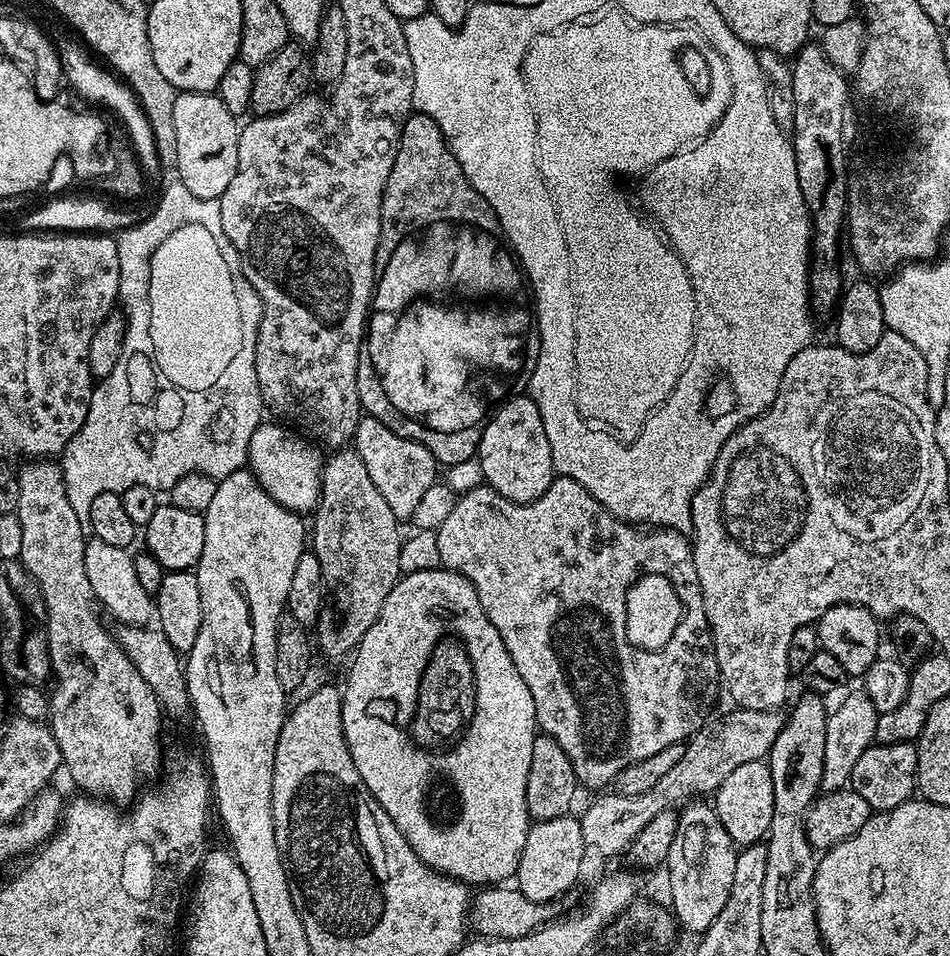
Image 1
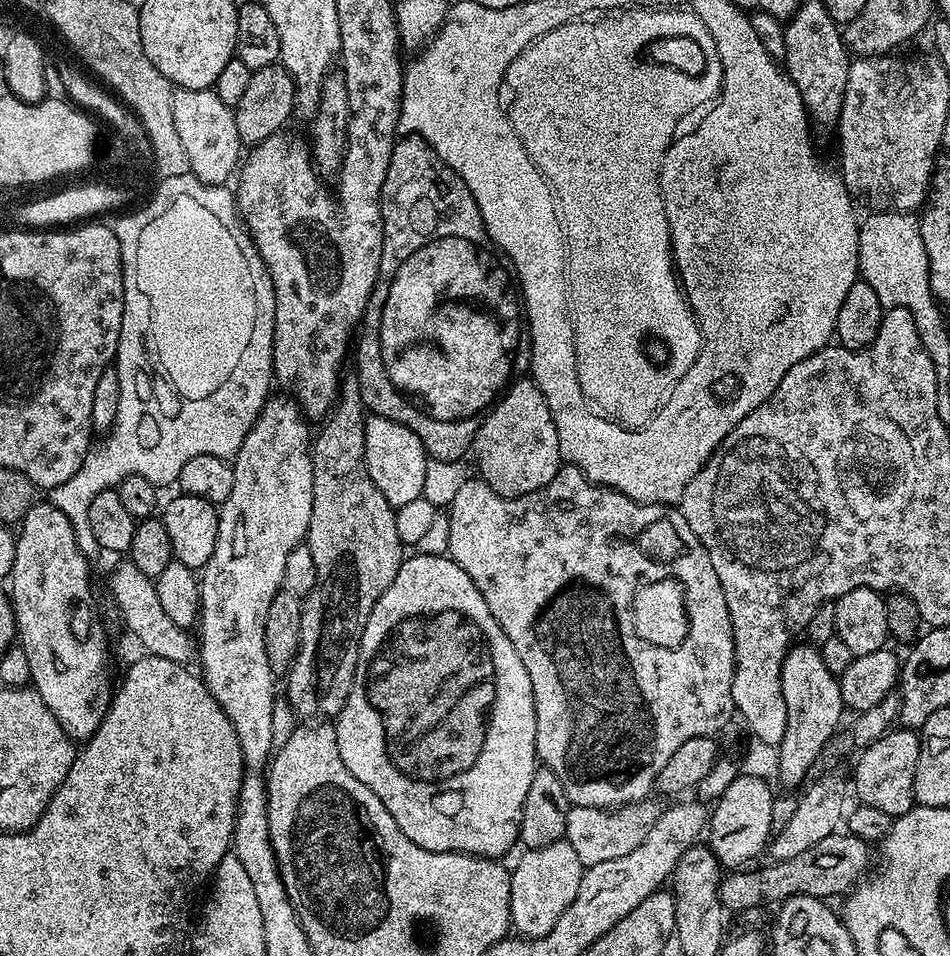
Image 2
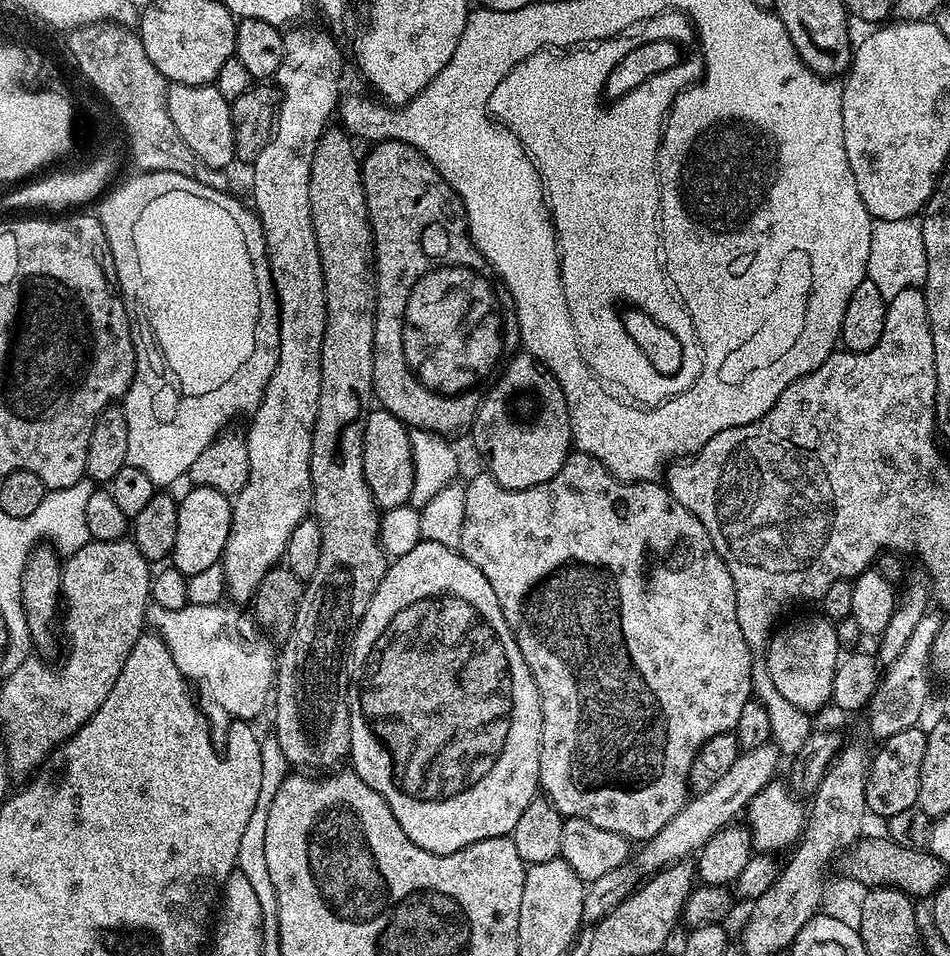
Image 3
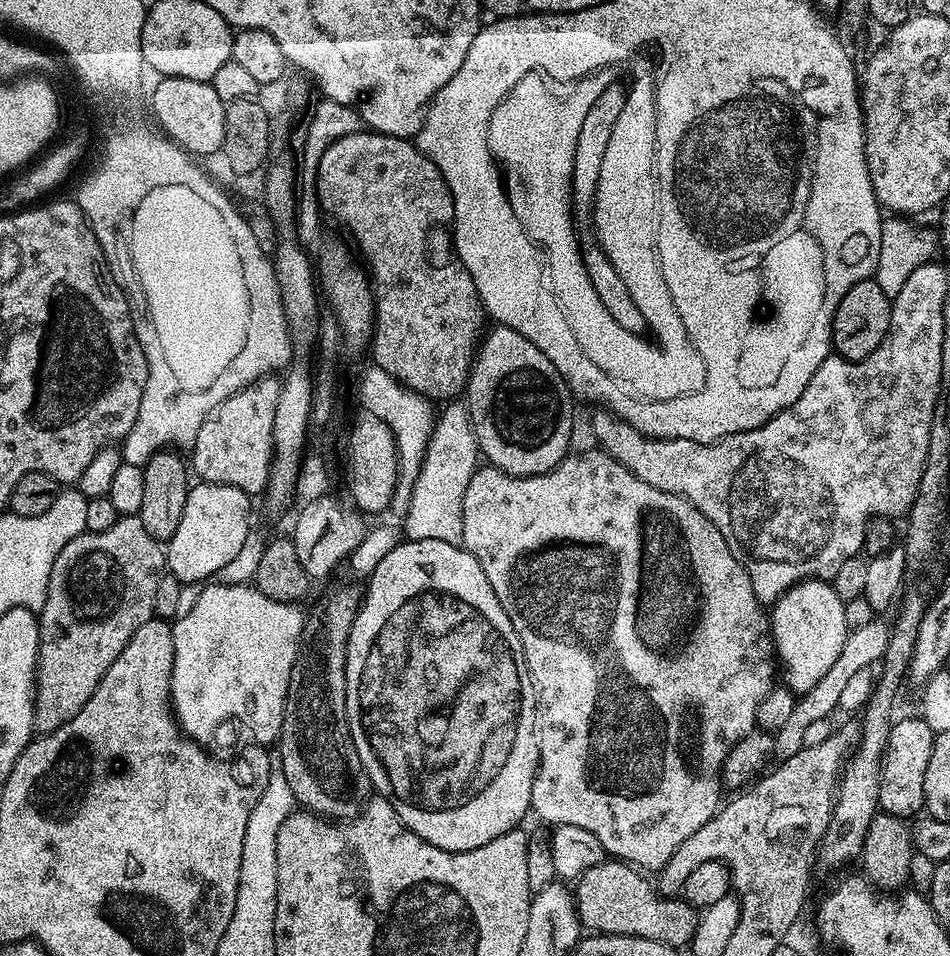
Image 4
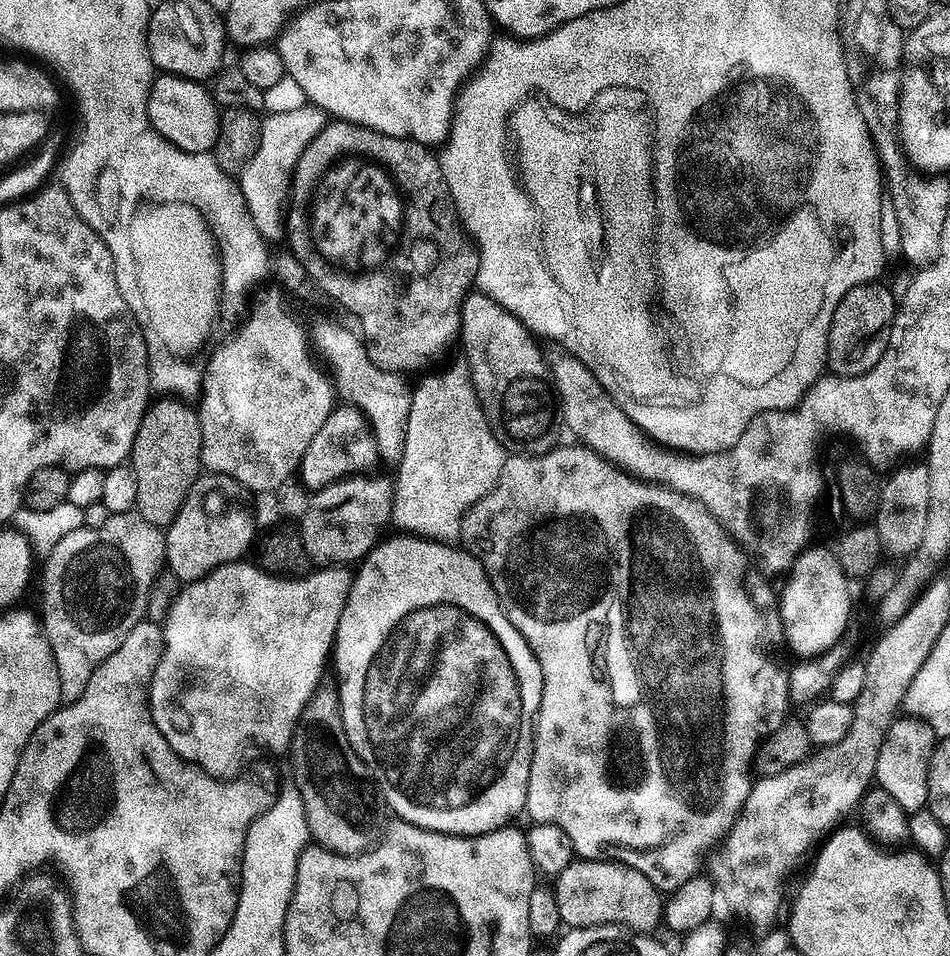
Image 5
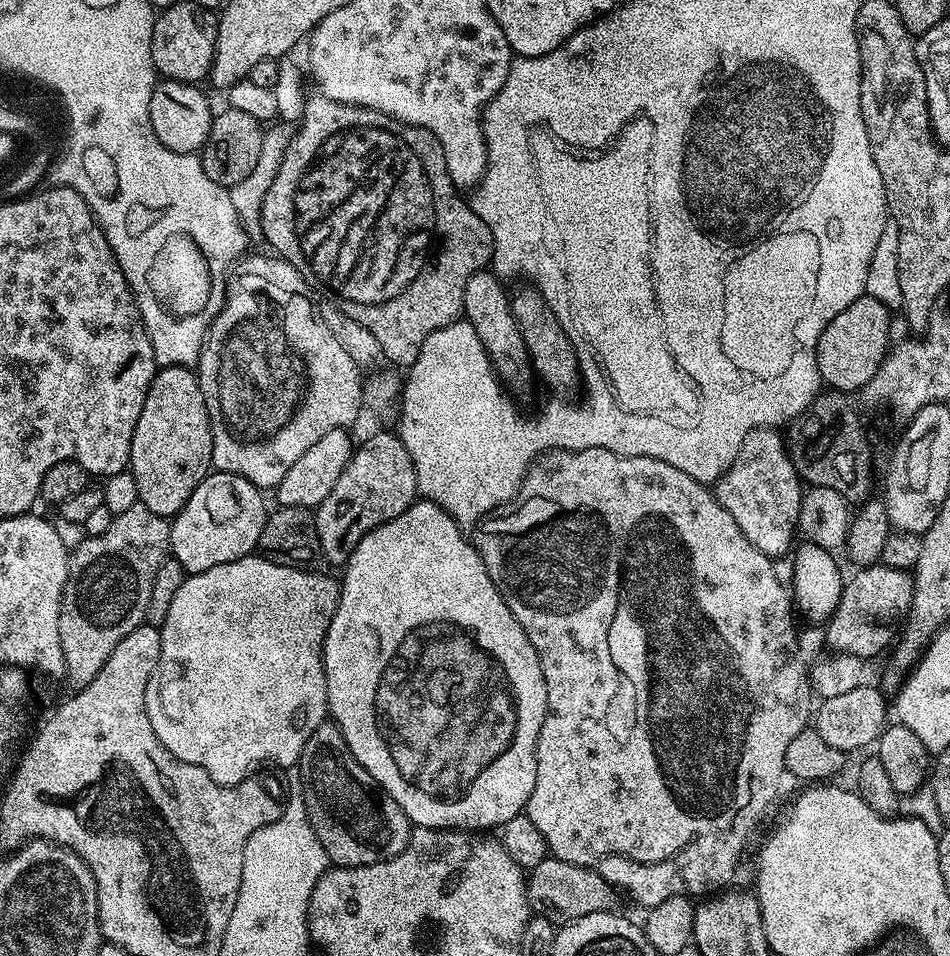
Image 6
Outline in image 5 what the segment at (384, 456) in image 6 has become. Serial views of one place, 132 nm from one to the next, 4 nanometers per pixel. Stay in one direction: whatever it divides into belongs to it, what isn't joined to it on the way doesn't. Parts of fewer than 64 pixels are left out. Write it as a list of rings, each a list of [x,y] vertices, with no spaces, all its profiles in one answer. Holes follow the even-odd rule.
[[[373,475],[371,478],[345,478],[315,489],[307,501],[298,523],[298,531],[309,561],[316,566],[348,566],[359,562],[376,547],[384,527],[392,519],[391,479]]]

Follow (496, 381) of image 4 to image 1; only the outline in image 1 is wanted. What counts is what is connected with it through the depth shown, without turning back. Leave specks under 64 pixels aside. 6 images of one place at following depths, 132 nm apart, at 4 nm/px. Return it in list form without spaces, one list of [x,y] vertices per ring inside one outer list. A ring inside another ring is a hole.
[[[513,396],[497,407],[480,436],[478,457],[482,464],[484,484],[502,494],[502,498],[529,504],[531,500],[546,494],[554,479],[550,438],[546,438],[542,414],[538,414],[538,406],[531,396]]]

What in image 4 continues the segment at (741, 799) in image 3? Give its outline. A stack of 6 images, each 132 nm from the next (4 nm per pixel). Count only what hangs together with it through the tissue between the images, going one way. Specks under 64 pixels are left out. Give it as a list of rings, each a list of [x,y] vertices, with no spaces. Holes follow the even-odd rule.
[[[875,618],[866,622],[864,626],[851,629],[846,642],[842,646],[842,654],[838,654],[834,666],[830,666],[830,670],[826,670],[826,675],[818,681],[818,686],[814,686],[814,690],[803,693],[797,699],[794,711],[790,714],[790,719],[774,733],[774,752],[780,760],[798,754],[798,750],[805,747],[804,739],[809,725],[813,725],[819,719],[828,720],[831,717],[831,712],[840,708],[842,689],[847,685],[849,678],[858,670],[872,668],[883,661],[890,628],[887,623],[884,625],[880,620],[883,619]]]

